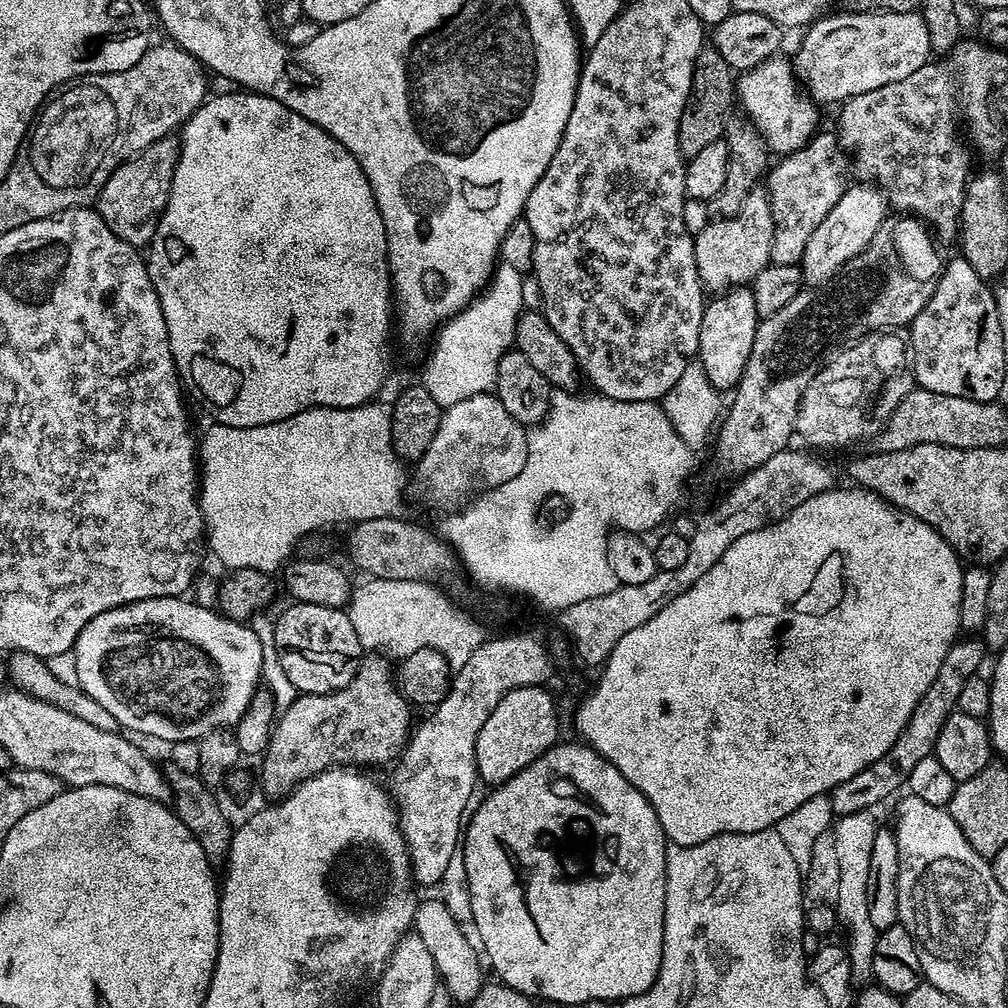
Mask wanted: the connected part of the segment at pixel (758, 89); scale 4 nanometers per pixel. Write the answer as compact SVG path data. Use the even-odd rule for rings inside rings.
M780 54L772 56L757 68L743 73L735 81L734 96L738 104L744 107L743 115L751 120L760 137L764 139L769 153L796 154L803 149L800 147L815 134L816 127L820 124L821 109L815 100L802 94L793 61L783 60L782 57L783 55Z

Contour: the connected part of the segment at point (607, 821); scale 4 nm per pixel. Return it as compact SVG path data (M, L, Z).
M557 742L546 749L528 768L510 777L505 784L495 785L480 805L475 805L462 832L462 851L466 862L466 878L470 886L471 923L484 943L483 955L488 955L499 983L509 984L524 996L553 1000L556 1004L582 1006L591 1000L623 1002L642 994L654 986L662 966L664 945L664 915L666 914L666 854L670 847L658 822L658 814L648 799L614 767L605 756L599 756L583 742L563 744Z

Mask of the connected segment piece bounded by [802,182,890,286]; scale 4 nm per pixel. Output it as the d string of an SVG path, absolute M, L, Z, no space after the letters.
M856 182L853 188L852 185L845 187L842 198L834 202L834 210L822 218L822 226L818 226L818 230L810 234L810 242L806 242L802 261L805 281L812 286L831 281L844 265L866 251L889 212L890 205L879 187L868 182Z

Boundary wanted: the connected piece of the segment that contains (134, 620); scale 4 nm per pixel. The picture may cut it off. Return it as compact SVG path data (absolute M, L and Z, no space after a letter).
M159 596L111 608L98 614L78 634L74 651L79 688L98 706L110 710L117 725L129 728L129 733L141 732L167 742L199 742L208 732L237 725L261 683L263 650L257 633L248 627L247 623L229 620L219 611L211 612L178 596Z

